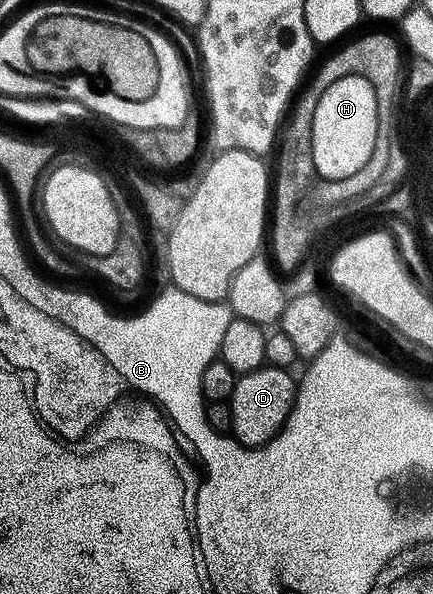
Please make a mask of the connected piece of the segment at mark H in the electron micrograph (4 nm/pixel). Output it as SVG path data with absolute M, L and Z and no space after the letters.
M364 76L344 77L336 85L328 85L312 121L311 155L315 172L323 180L351 177L372 157L376 131L376 93Z

